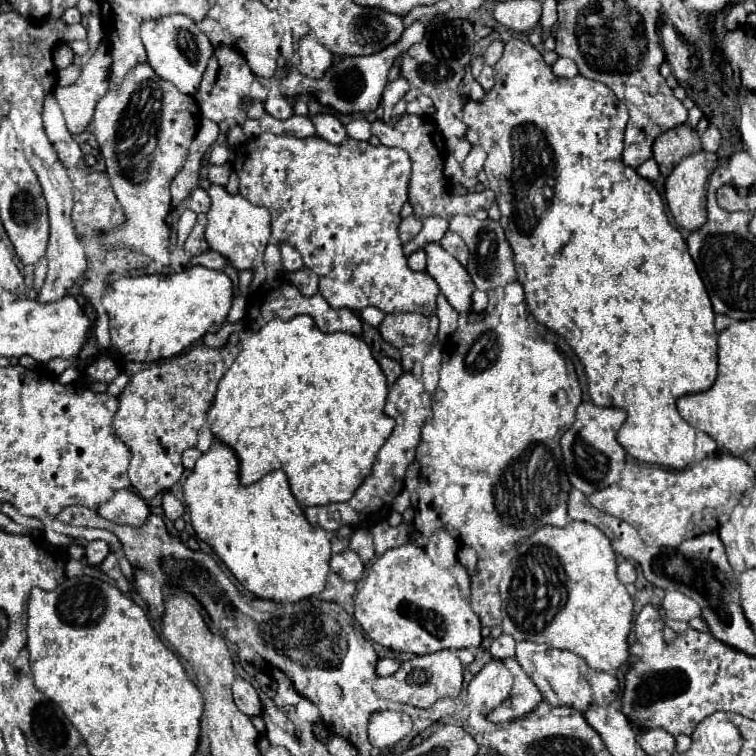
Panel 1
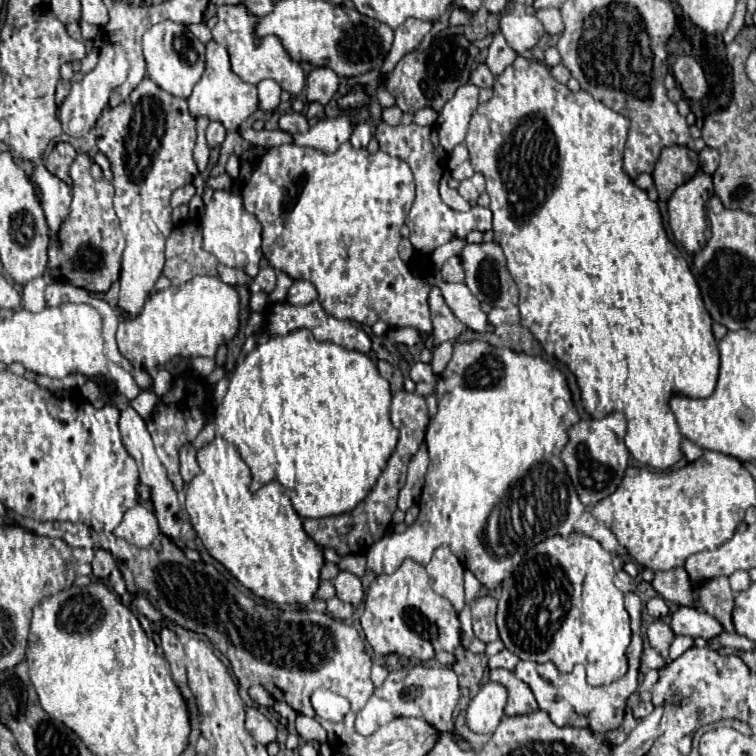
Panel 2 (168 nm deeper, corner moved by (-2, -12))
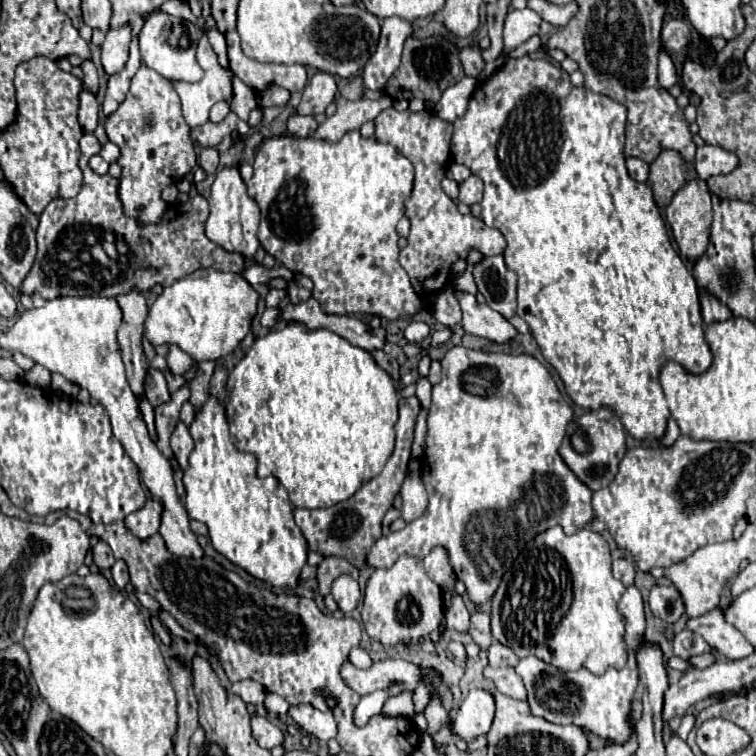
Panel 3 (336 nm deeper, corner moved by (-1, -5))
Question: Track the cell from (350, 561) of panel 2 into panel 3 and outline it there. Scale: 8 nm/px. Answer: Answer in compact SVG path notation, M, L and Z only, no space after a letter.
M325 557L319 565L317 565L317 591L319 595L329 595L331 591L331 583L339 577L339 575L349 575L353 579L357 579L359 571L347 561L347 559L341 559L341 557Z

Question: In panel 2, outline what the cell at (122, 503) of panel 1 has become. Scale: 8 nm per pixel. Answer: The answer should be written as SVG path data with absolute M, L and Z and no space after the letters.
M136 504L134 508L130 508L124 514L124 520L120 522L120 526L114 530L114 536L124 538L138 548L146 548L159 534L160 528L154 512L150 512L142 504Z

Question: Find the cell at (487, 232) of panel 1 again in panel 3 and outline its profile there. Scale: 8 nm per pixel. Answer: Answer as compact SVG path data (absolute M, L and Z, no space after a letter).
M487 257L473 265L473 277L487 305L499 311L505 319L511 319L517 311L517 277L507 269L503 257Z

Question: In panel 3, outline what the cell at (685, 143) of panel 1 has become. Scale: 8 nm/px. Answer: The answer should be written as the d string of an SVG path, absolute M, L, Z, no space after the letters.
M663 151L653 163L649 171L649 187L653 189L655 203L659 207L667 207L671 203L671 197L691 179L695 179L697 173L691 163L685 163L677 151Z

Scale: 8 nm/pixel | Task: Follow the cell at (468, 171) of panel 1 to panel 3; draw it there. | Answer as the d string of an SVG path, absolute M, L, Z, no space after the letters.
M471 175L469 179L465 179L459 187L459 201L465 203L465 205L473 205L473 203L479 203L483 197L483 181L475 175Z

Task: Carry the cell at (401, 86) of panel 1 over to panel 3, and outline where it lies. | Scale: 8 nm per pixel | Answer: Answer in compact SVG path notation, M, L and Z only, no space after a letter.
M389 17L381 23L381 37L377 51L363 67L363 87L379 91L401 63L403 41L411 35L411 23L401 17Z

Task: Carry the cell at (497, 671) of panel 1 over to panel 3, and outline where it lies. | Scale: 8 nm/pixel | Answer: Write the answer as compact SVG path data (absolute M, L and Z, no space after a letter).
M483 689L469 691L453 719L453 733L463 741L473 741L479 735L485 735L493 723L495 701L493 695Z

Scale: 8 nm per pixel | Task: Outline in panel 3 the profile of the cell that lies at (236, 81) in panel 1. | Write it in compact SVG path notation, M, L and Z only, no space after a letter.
M205 35L199 39L197 45L197 63L205 71L201 81L197 83L173 81L175 91L183 103L183 117L189 127L203 125L207 121L209 109L217 101L229 101L229 97L233 97L231 73L217 63L217 55L211 49Z

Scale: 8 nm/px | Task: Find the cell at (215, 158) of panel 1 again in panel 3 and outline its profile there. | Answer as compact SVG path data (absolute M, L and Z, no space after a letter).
M207 147L201 151L199 155L199 165L203 167L205 173L215 173L217 171L217 165L219 165L219 155L217 155L217 149L215 147Z

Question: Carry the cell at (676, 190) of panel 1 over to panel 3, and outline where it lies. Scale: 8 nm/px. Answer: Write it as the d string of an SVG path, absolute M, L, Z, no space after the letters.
M695 179L695 181L689 181L685 187L681 187L671 205L665 208L665 220L673 231L673 237L677 241L678 249L689 259L689 261L695 261L699 259L705 251L707 251L707 245L709 245L709 227L711 227L711 193L705 185L705 181L701 179Z

